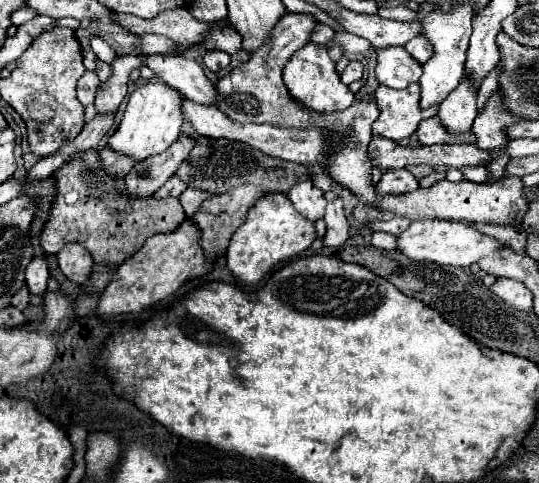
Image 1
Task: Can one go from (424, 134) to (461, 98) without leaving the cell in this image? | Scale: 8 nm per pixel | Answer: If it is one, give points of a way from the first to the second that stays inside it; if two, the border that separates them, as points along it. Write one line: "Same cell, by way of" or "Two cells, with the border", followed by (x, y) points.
Two cells, with the border (436, 117), (451, 134), (461, 135), (470, 131)

